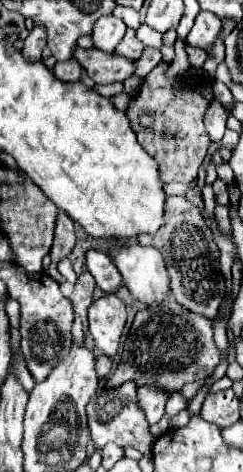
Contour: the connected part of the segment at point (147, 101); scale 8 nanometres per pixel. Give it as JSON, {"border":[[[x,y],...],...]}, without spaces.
{"border":[[[160,62],[142,82],[138,94],[130,100],[130,106],[126,110],[126,116],[130,118],[132,130],[138,136],[138,142],[142,144],[142,148],[158,162],[158,170],[160,170],[160,178],[162,182],[182,182],[182,184],[190,184],[192,180],[196,180],[198,176],[198,168],[206,156],[206,150],[210,146],[210,138],[204,130],[202,118],[204,112],[208,108],[208,100],[202,94],[202,86],[210,84],[210,78],[206,80],[204,76],[200,78],[186,78],[182,82],[182,86],[174,86],[174,78],[166,76],[166,70],[170,68],[170,62]]]}

